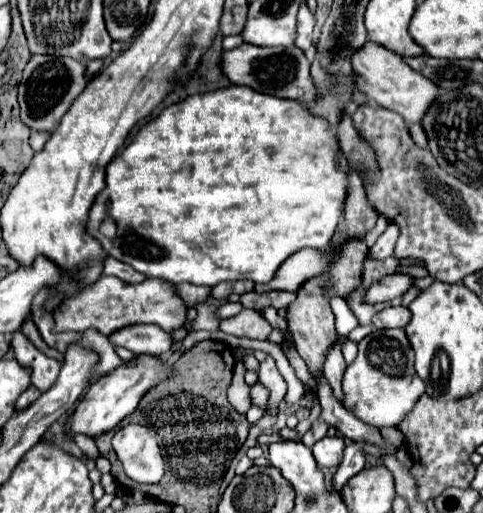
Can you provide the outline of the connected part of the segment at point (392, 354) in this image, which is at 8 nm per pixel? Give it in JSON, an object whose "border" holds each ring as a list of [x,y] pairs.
{"border":[[[372,329],[372,333],[358,343],[358,357],[344,373],[342,391],[344,391],[344,399],[342,399],[344,409],[350,409],[350,413],[354,413],[366,425],[378,429],[400,425],[400,421],[412,411],[416,401],[426,391],[426,383],[414,371],[414,351],[406,339],[404,329]]]}

